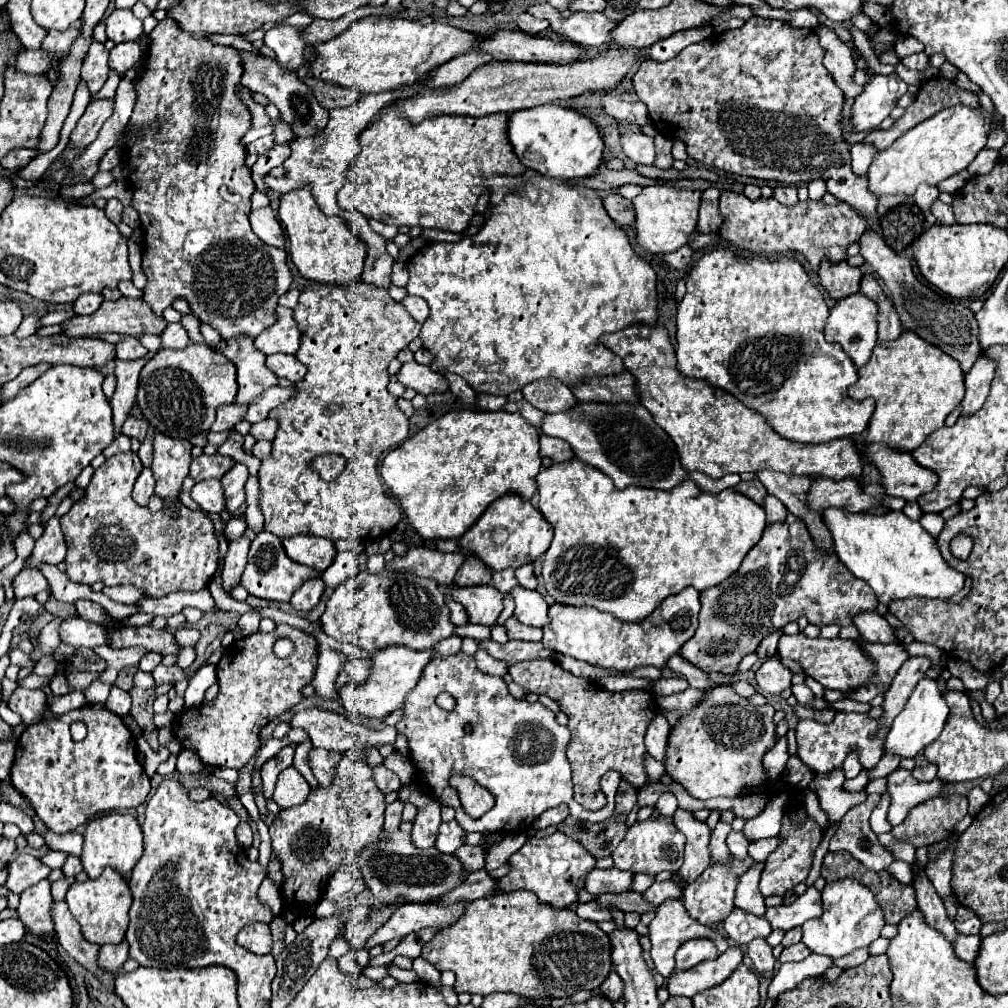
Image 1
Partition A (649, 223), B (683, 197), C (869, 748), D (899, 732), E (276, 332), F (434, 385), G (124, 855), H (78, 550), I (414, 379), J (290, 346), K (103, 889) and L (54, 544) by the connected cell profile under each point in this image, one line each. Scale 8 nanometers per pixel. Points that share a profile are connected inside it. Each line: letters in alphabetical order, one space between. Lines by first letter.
A B
C
D
E J
F I
G
H
K
L

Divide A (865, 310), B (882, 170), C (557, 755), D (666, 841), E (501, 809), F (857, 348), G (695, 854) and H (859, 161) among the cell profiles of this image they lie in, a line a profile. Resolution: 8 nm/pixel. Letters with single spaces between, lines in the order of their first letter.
A F
B
C E
D
G
H

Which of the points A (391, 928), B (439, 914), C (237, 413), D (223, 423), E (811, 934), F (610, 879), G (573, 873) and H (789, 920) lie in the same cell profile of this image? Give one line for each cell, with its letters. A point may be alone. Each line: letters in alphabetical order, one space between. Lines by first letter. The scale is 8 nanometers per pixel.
A B
C D
E
F
G
H

